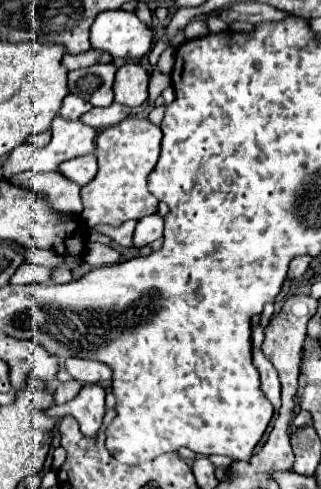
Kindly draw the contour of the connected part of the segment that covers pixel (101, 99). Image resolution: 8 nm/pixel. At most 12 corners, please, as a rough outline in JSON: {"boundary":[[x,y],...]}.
{"boundary":[[114,64],[68,74],[72,94],[92,106],[114,102]]}

